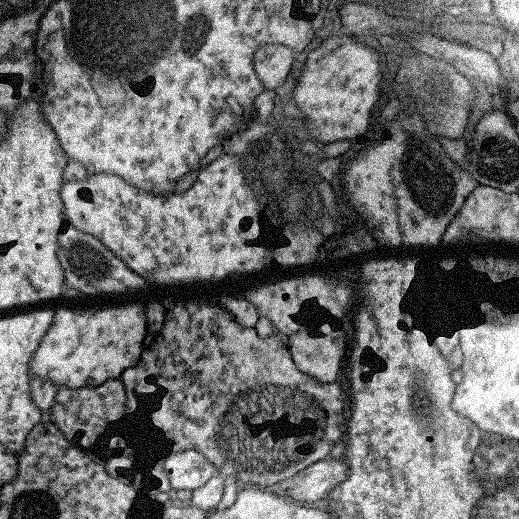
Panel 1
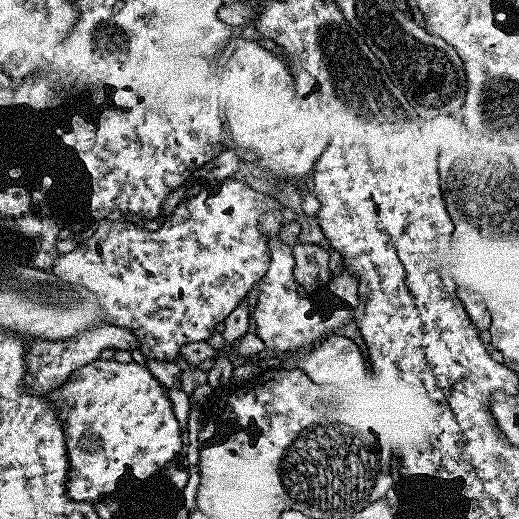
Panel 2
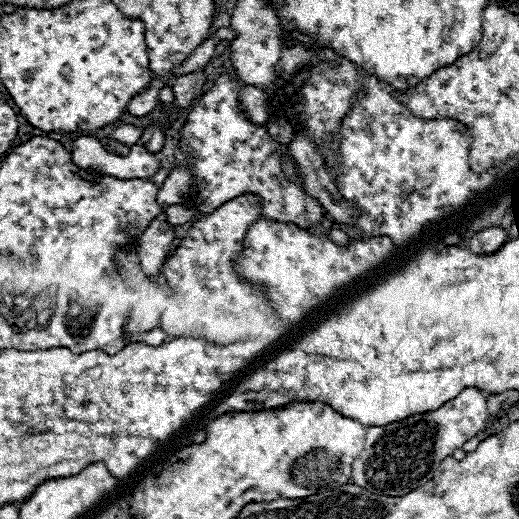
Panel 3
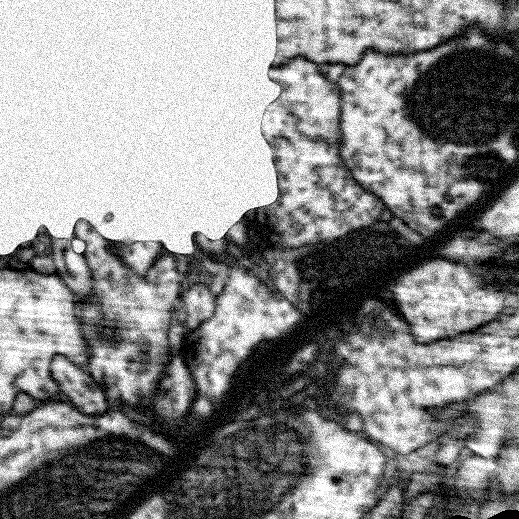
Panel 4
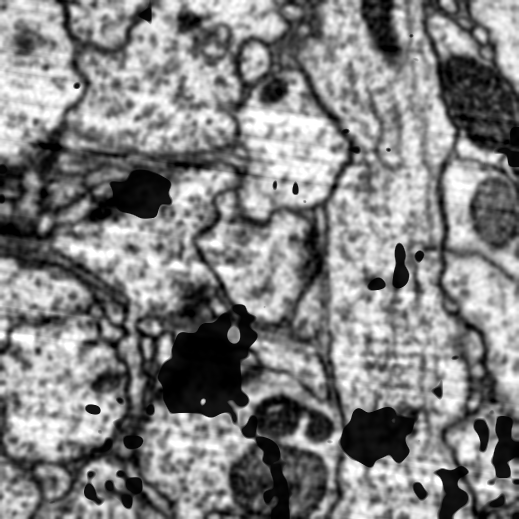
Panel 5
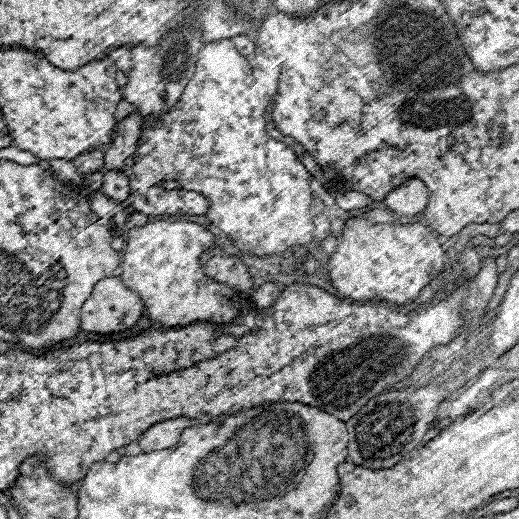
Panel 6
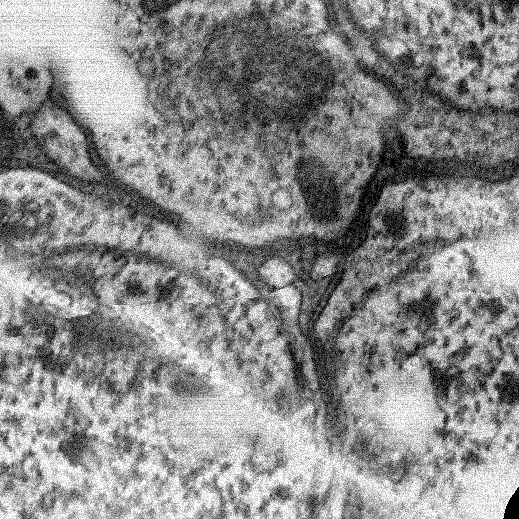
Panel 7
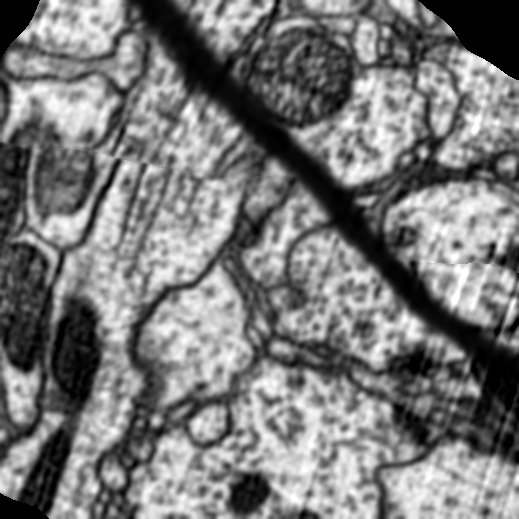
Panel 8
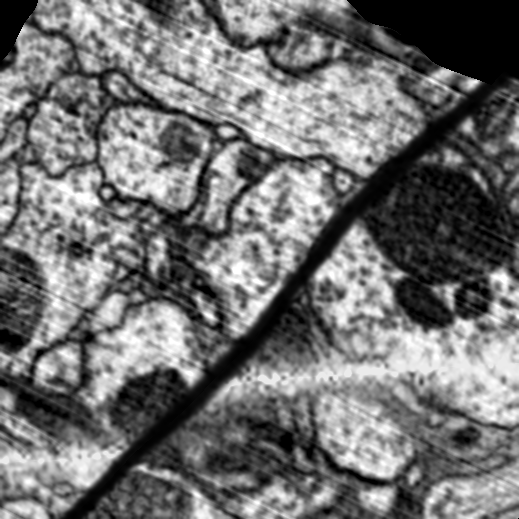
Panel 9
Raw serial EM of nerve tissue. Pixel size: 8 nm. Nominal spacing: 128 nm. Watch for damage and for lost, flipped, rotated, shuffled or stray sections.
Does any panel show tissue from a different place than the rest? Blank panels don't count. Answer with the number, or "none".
7

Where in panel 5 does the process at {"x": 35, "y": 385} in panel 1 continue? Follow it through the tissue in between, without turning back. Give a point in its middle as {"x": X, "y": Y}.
{"x": 55, "y": 480}

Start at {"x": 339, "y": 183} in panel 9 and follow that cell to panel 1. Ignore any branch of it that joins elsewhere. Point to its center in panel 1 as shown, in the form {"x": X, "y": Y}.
{"x": 74, "y": 170}

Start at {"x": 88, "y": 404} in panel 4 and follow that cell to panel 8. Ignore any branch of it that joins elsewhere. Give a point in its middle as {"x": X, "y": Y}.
{"x": 332, "y": 1}

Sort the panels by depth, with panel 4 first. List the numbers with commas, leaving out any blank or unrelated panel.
4, 9, 1, 6, 2, 8, 5, 3

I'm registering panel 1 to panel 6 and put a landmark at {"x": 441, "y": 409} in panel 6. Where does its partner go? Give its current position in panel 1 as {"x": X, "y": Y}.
{"x": 483, "y": 85}

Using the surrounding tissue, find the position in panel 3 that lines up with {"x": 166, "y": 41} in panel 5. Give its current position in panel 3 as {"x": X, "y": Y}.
{"x": 446, "y": 164}

